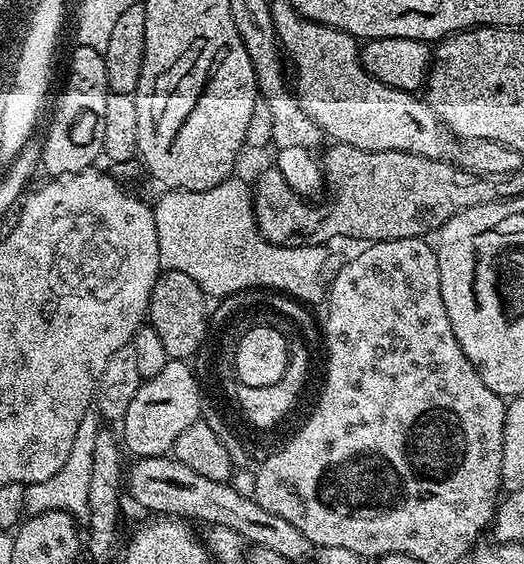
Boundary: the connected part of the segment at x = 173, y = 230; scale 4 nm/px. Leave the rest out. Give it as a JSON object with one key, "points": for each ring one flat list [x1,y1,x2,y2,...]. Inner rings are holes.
{"points":[[231,178,224,183,217,184,204,192,179,192,177,190,166,190,161,193,163,196,159,198,158,204,153,205,154,217,156,218,156,238,160,242,160,262,163,269,168,271,178,270,181,273,188,274,189,277,199,284,200,290,206,293,207,297,225,298,235,293,245,292,249,289,273,289,280,293,286,293,287,296,294,297,297,301,301,301,306,306,312,304,321,305,324,300,324,280,322,284,322,271,326,268,326,251,327,249,321,244,305,244,299,248,284,248,281,244,270,244,267,240,258,235,256,226,253,222,253,212,246,208,245,198,249,196,248,184,237,178]]}

